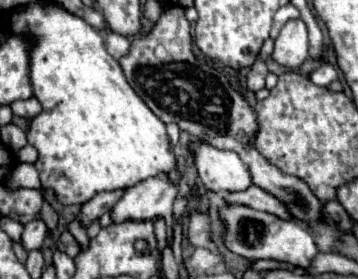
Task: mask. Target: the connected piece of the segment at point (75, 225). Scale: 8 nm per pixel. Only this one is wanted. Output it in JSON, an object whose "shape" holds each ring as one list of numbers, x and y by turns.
{"shape":[[74,220,74,222,68,226,68,230,70,230,72,236,76,238,76,242,82,246,82,250,86,250,86,248,88,248,88,236,86,236,86,230,80,226,80,222]]}

